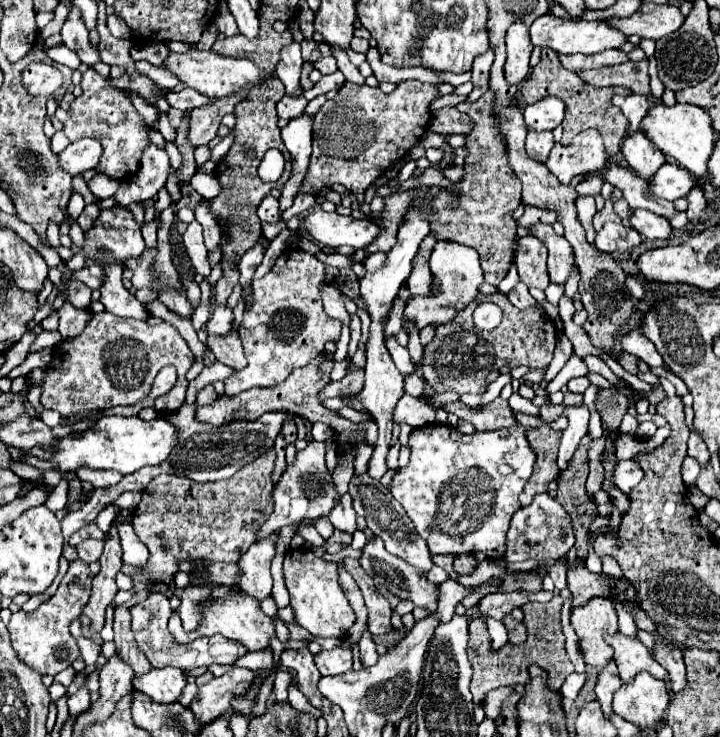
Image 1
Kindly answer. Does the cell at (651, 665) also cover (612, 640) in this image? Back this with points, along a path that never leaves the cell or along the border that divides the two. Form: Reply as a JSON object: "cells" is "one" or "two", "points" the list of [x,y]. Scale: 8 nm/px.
{"cells":"one","points":[[631,657]]}

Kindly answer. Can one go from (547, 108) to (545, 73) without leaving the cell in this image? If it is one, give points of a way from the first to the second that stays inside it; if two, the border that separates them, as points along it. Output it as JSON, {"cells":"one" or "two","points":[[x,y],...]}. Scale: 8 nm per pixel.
{"cells":"two","points":[[523,105],[537,103],[538,101],[545,99],[546,97],[560,98],[565,105],[565,115],[561,125]]}

